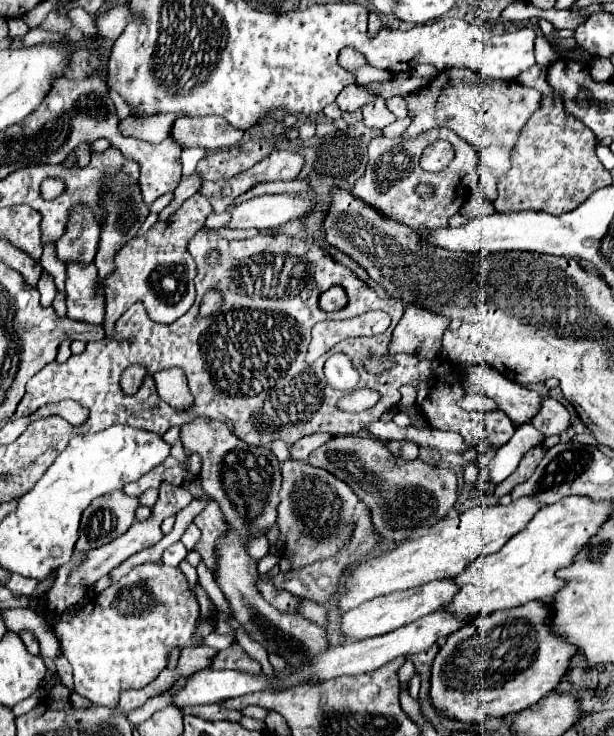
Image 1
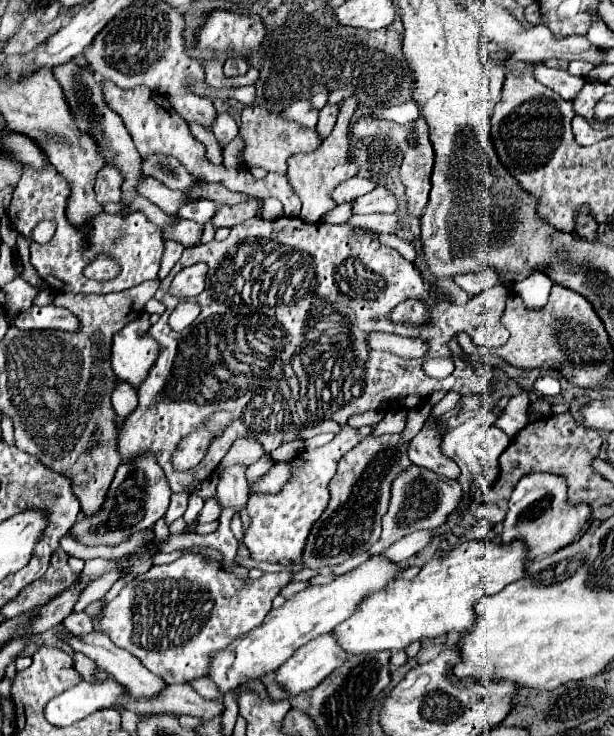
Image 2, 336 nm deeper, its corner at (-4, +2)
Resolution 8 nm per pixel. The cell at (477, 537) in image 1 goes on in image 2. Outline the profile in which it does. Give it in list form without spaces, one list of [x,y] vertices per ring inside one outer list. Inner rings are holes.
[[[372,555],[356,569],[344,575],[336,575],[328,585],[306,587],[288,599],[282,607],[272,609],[258,627],[248,631],[248,635],[240,635],[226,651],[218,651],[210,663],[212,681],[220,687],[222,693],[228,693],[242,681],[256,679],[274,671],[280,667],[280,663],[284,663],[284,659],[288,659],[288,655],[292,655],[292,651],[298,651],[304,643],[332,631],[344,619],[354,615],[358,603],[362,603],[368,595],[382,591],[388,583],[392,583],[392,579],[398,579],[402,571],[404,569],[400,563],[392,563],[384,555]]]

